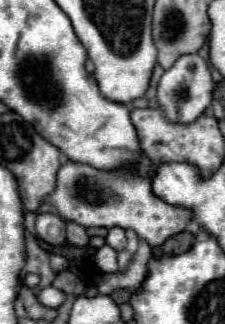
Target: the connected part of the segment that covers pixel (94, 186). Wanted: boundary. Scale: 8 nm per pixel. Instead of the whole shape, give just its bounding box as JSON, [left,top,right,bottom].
[49,161,191,249]

